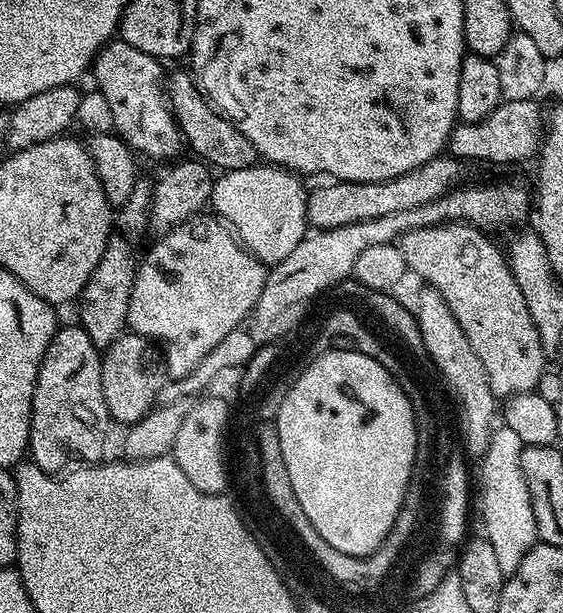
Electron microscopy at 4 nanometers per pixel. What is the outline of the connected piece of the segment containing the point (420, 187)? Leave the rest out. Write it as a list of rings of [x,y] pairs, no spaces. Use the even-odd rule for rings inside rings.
[[[441,155],[414,167],[414,171],[406,171],[406,175],[398,175],[389,181],[378,183],[354,183],[353,181],[336,181],[335,183],[324,183],[321,189],[312,189],[308,194],[306,203],[306,215],[309,226],[313,230],[333,229],[334,227],[346,227],[350,223],[362,223],[370,219],[382,219],[382,215],[394,215],[398,211],[410,211],[414,207],[422,207],[426,203],[436,201],[439,197],[447,195],[451,189],[457,188],[460,181],[461,162],[451,155]]]

